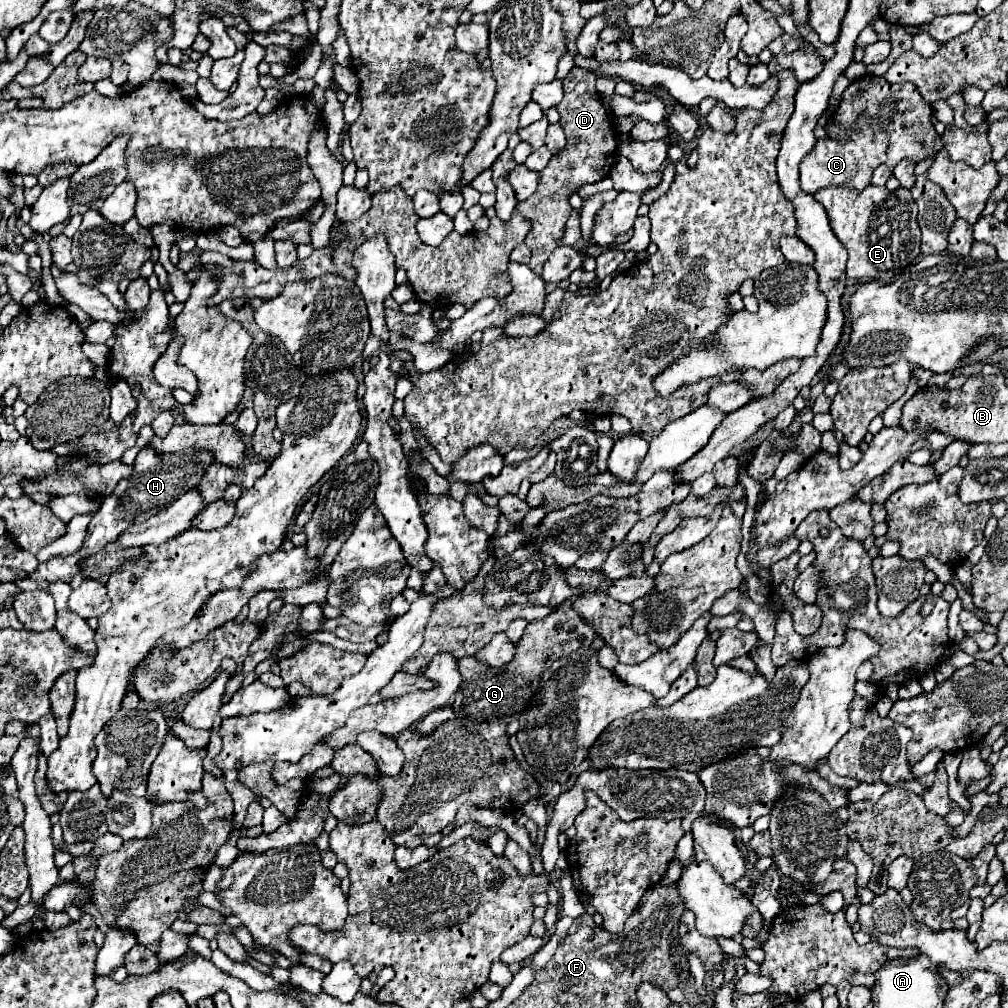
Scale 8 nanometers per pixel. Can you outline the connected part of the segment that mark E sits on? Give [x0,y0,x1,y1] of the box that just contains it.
[814,186,918,280]

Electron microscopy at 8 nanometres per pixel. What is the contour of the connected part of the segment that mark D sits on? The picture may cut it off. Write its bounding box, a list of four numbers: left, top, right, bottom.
[516,66,616,274]

